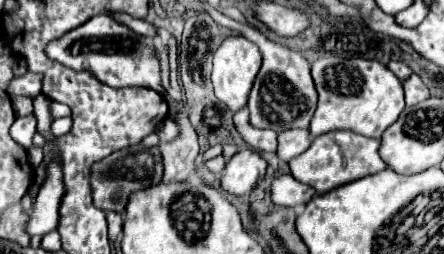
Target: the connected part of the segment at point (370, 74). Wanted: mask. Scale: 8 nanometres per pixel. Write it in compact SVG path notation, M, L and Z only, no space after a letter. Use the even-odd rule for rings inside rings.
M320 58L312 64L312 78L316 84L318 92L317 108L310 122L310 134L316 138L324 132L334 130L351 130L352 132L362 132L364 136L370 138L380 138L382 132L394 124L404 110L404 90L402 82L378 60L364 60L364 58Z

